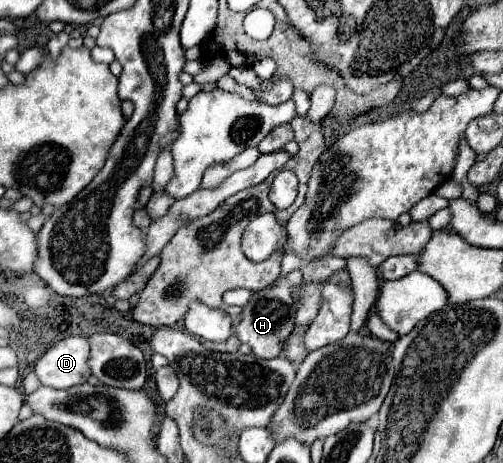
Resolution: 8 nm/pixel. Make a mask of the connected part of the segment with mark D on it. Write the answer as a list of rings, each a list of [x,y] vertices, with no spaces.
[[[69,335],[55,343],[35,365],[41,385],[53,389],[69,389],[87,383],[91,369],[87,365],[89,341],[83,335]]]

